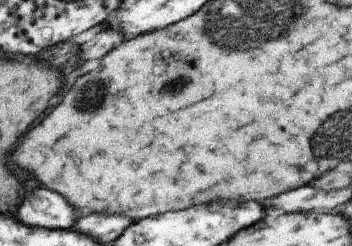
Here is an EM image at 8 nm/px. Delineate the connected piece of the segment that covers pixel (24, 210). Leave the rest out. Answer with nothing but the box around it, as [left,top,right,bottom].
[16,189,78,229]

